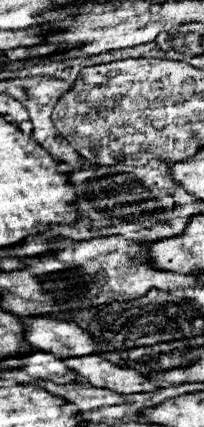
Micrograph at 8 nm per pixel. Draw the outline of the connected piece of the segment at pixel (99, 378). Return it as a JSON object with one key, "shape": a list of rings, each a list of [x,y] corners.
{"shape":[[[83,356],[83,358],[67,358],[65,364],[87,378],[91,386],[109,388],[117,394],[135,394],[135,392],[153,392],[159,390],[149,378],[133,368],[123,368],[107,362],[103,356]]]}

